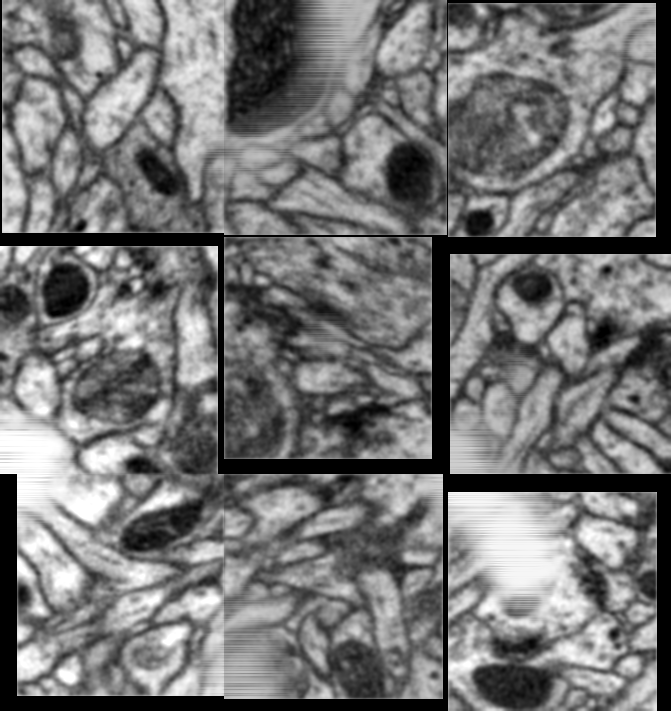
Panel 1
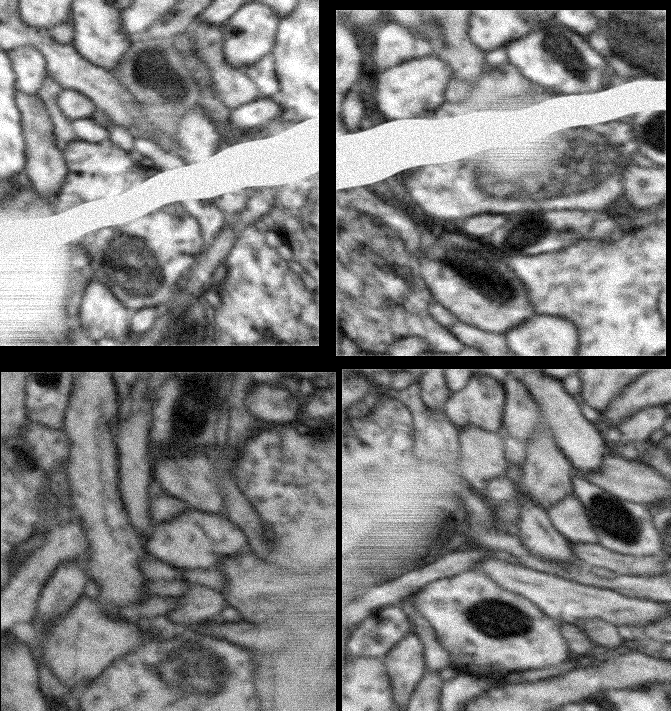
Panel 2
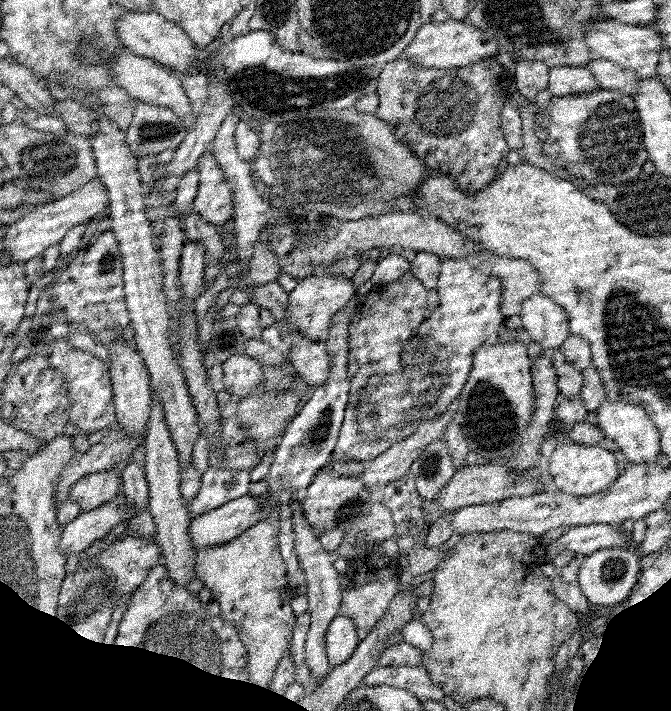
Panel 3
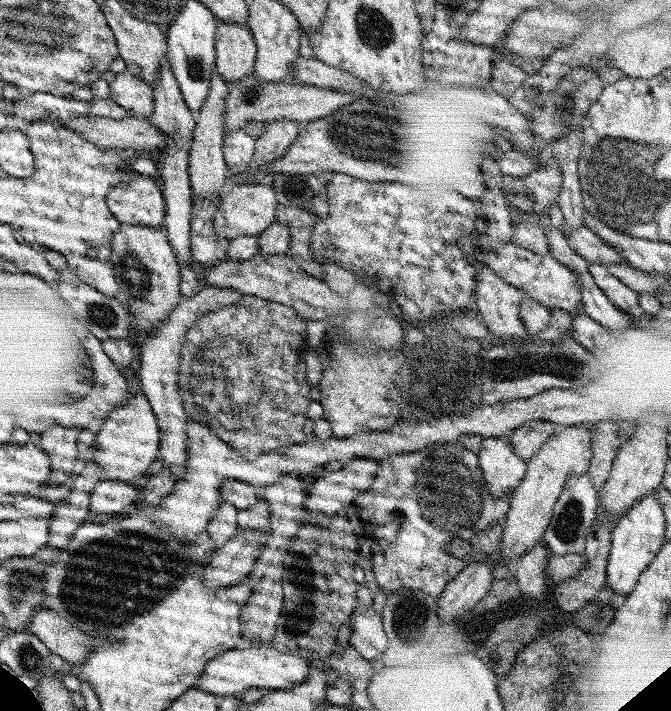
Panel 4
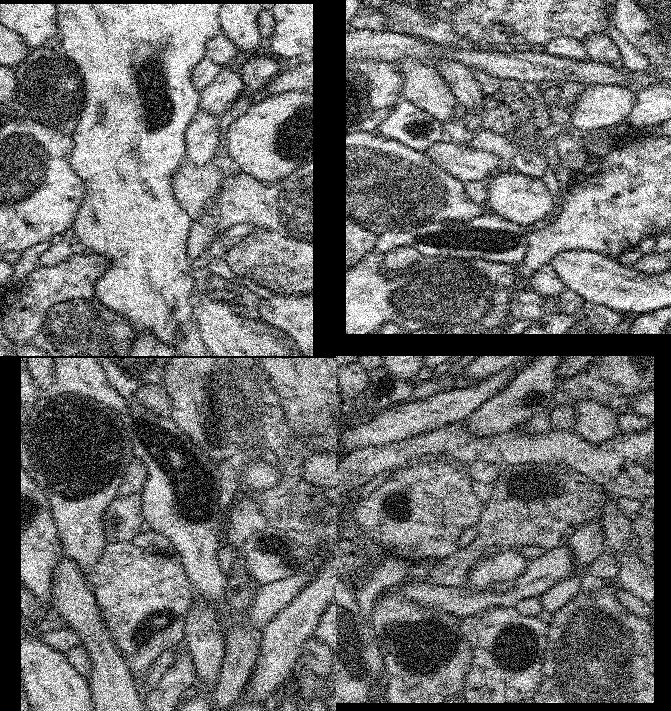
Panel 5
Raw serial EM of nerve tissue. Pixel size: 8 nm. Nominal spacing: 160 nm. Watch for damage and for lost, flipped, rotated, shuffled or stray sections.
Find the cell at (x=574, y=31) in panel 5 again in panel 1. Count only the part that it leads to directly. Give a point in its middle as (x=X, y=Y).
(x=525, y=107)

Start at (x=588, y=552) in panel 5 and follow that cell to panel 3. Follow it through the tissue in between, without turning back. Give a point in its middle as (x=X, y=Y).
(x=3, y=437)

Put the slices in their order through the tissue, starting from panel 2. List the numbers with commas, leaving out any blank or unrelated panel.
2, 4, 1, 3, 5

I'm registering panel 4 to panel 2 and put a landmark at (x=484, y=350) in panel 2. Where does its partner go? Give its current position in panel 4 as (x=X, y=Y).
(x=184, y=244)

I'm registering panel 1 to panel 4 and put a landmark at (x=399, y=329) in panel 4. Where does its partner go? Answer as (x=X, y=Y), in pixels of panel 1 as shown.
(x=294, y=398)

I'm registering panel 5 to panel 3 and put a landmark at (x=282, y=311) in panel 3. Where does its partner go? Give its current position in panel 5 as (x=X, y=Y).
(x=364, y=329)

